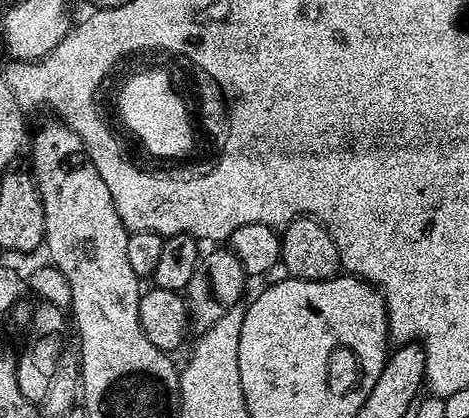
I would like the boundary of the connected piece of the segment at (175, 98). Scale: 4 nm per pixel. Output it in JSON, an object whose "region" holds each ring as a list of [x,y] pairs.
{"region":[[[150,68],[132,75],[118,94],[118,112],[123,124],[140,140],[143,148],[156,158],[186,157],[196,144],[196,134],[188,110],[176,92],[173,75]]]}

